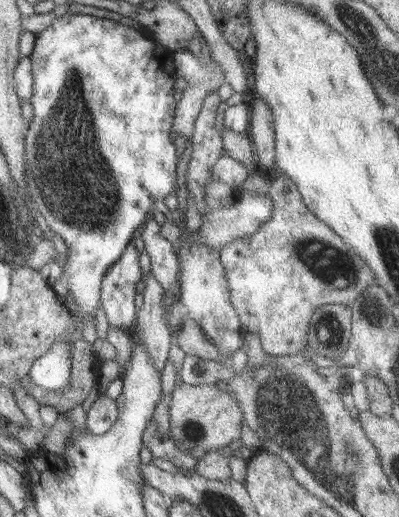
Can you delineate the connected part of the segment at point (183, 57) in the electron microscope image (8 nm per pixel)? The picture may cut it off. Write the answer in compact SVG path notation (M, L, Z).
M188 51L174 52L173 61L177 70L176 77L184 77L189 85L182 91L182 98L175 103L171 130L191 142L204 98L224 83L223 68L214 60L200 62Z

